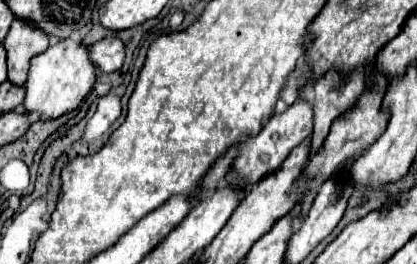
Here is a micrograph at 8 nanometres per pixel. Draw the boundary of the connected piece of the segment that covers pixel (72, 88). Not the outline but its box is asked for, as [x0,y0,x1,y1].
[23,39,97,121]

